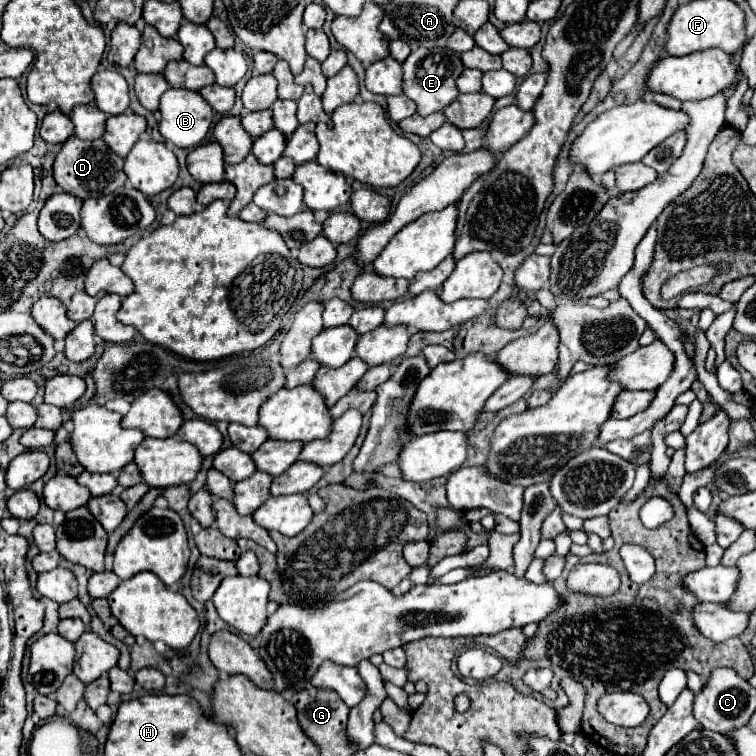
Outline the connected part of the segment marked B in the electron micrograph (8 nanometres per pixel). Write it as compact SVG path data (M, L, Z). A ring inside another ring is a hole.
M167 89L159 105L159 133L175 147L197 147L207 135L213 111L197 91Z

